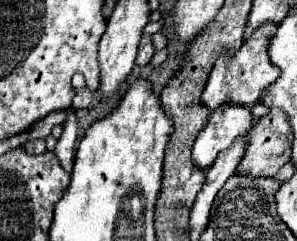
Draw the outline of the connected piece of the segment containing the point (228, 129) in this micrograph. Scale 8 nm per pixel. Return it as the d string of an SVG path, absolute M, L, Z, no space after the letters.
M221 105L217 111L213 111L205 129L197 135L197 141L193 145L193 161L197 169L209 169L217 153L225 151L239 135L249 131L251 125L253 117L249 113L249 107Z

